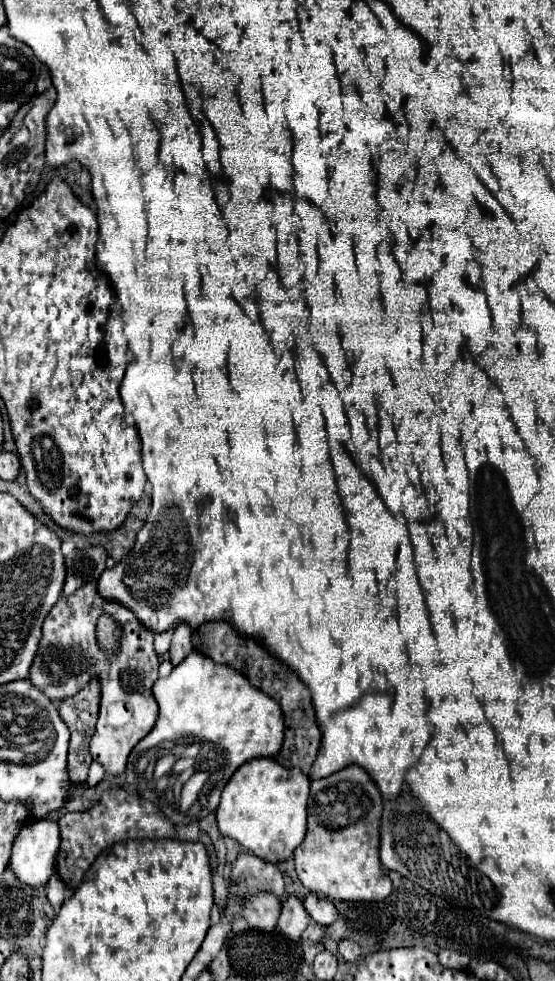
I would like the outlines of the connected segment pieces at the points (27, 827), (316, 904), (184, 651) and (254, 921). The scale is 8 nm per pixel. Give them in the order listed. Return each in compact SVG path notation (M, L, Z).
M37 819L37 821L27 821L11 849L11 859L9 859L9 869L13 875L29 885L29 887L39 887L49 881L49 877L55 873L55 855L59 847L59 827L57 821L51 819Z
M307 893L305 897L301 897L301 901L303 901L305 911L309 913L309 917L311 917L315 923L327 927L327 925L331 925L331 923L335 921L337 909L335 909L335 905L333 905L331 901L327 901L327 899L323 899L323 897L317 897L315 893Z
M181 623L173 633L173 641L171 641L171 649L169 649L169 661L173 663L173 667L179 665L189 655L191 649L193 649L193 645L191 645L191 629Z
M255 895L251 901L245 903L243 917L249 923L249 927L259 931L273 931L279 919L281 905L273 899L273 895Z

